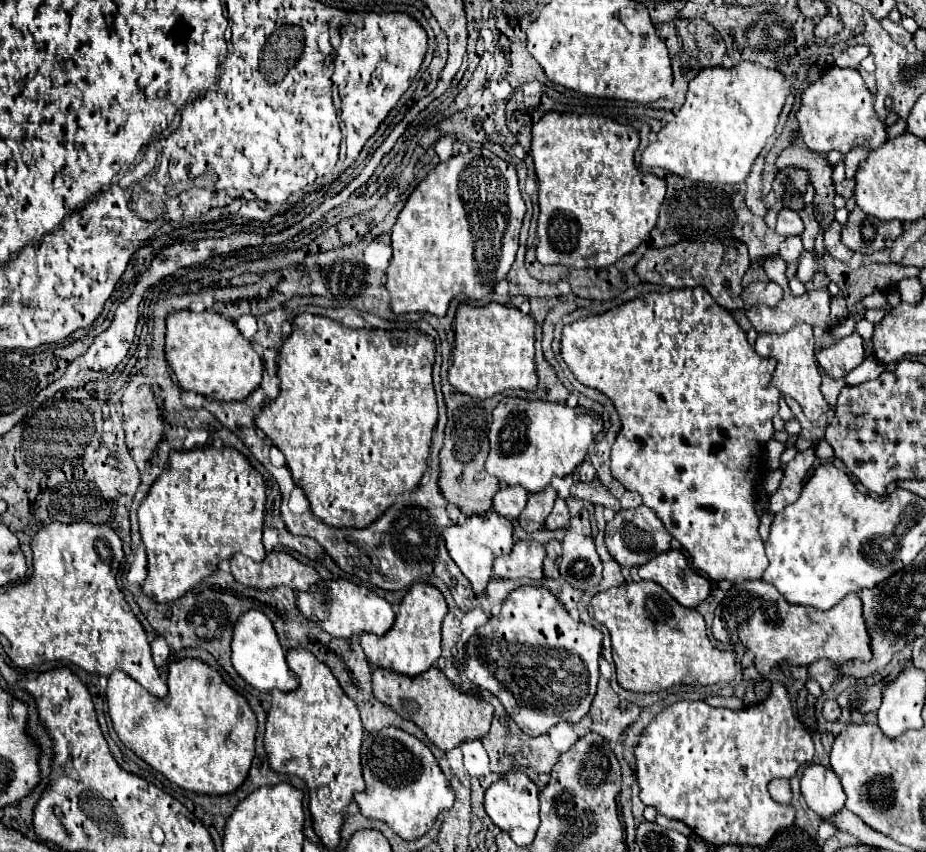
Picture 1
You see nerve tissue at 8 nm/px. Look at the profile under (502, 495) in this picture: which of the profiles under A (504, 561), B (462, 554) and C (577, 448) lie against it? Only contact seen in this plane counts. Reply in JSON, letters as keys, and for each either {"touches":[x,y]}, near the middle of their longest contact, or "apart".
{"A":"apart","B":{"touches":[499,514]},"C":{"touches":[516,485]}}

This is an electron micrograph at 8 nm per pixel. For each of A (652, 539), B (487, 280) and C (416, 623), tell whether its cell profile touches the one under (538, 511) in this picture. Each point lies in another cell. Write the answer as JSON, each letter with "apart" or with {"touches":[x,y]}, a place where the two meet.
{"A":"apart","B":"apart","C":"apart"}

